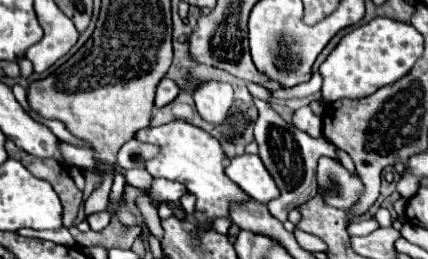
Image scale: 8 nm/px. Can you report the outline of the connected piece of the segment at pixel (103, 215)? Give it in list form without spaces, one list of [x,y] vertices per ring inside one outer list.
[[[107,211],[93,213],[93,215],[89,215],[87,221],[89,221],[89,225],[91,225],[93,231],[101,231],[101,229],[105,229],[105,227],[109,225],[109,221],[111,221],[111,213],[107,213]]]

